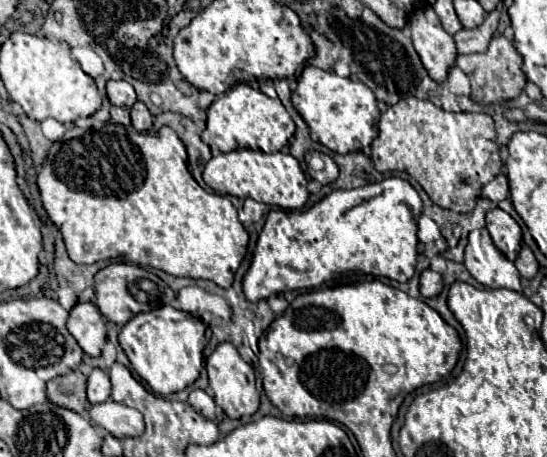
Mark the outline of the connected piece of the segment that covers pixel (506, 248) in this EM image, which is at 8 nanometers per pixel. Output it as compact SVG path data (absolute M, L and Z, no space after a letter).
M501 208L487 212L487 230L493 244L509 258L515 260L521 250L521 226Z

